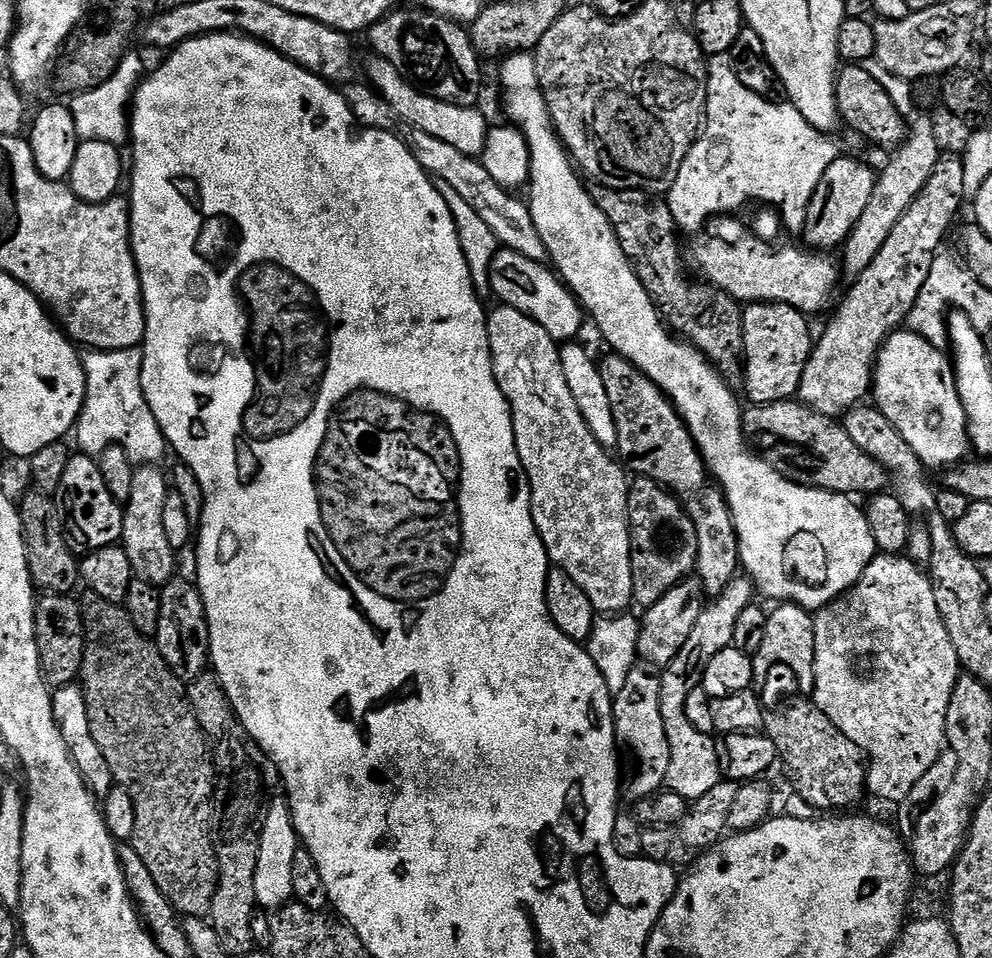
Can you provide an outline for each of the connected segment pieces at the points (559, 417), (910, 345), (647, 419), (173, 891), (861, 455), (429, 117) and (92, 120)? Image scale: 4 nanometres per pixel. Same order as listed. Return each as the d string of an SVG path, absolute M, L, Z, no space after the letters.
M496 306L488 312L488 341L494 378L508 399L518 458L532 491L534 526L546 546L549 561L563 572L568 572L570 578L586 590L586 598L590 598L597 613L627 613L634 604L632 539L628 529L629 473L615 459L612 461L608 457L611 456L609 449L602 447L594 434L590 434L590 428L578 410L578 402L574 402L574 394L570 394L570 386L566 386L558 341L550 338L545 328L538 326L538 322L524 312Z
M897 330L881 346L874 365L874 404L882 414L886 414L886 418L890 418L890 422L894 422L898 434L902 434L906 442L910 442L910 450L914 450L914 454L918 454L918 458L929 469L944 470L949 466L959 465L967 457L964 455L969 455L968 419L962 398L958 394L956 369L947 351L926 342L926 338L922 338L917 332Z
M608 354L599 365L606 395L610 397L610 410L614 410L614 426L618 426L615 451L620 452L623 467L636 476L649 476L680 501L690 522L694 522L698 538L695 571L698 583L705 597L720 596L742 568L738 534L723 488L712 479L712 473L704 465L684 419L654 381L646 378L646 374L639 372L630 361L615 354Z
M88 594L82 600L84 614L84 665L80 671L80 680L86 698L86 710L90 714L90 734L94 734L94 742L98 742L98 750L102 750L102 758L106 758L106 766L110 766L110 774L113 781L119 787L125 788L134 798L134 834L131 838L132 849L142 858L146 870L150 870L154 882L158 882L158 890L166 894L166 898L177 913L184 918L204 918L212 911L214 894L220 881L220 867L216 861L216 845L214 843L214 789L218 783L216 769L214 767L214 752L210 747L208 735L202 730L198 718L192 709L192 703L188 701L188 689L185 681L177 678L166 666L162 654L156 649L155 643L149 637L142 635L136 629L134 622L130 622L128 611L122 606L106 602L106 598Z
M799 399L752 404L743 409L742 415L745 440L778 474L796 484L827 492L861 492L864 498L883 493L889 487L888 471L851 440L839 419L818 414Z
M372 54L369 60L362 64L362 72L366 77L367 83L374 91L379 94L386 102L390 102L390 110L394 110L394 114L398 118L402 118L402 122L410 122L410 126L414 126L414 130L422 130L422 134L430 134L433 138L438 138L442 142L446 142L450 146L455 146L457 150L462 150L462 154L467 156L479 157L484 153L486 146L486 138L490 121L480 113L479 107L467 108L466 106L454 106L450 102L442 102L438 98L434 98L430 94L420 92L405 76L398 74L398 69L394 67L394 62L386 62L386 58Z
M129 50L120 60L120 65L98 86L94 86L85 92L75 93L71 97L70 107L74 114L74 126L78 126L78 134L81 140L93 140L94 142L110 142L117 146L124 146L130 140L130 109L132 98L136 95L141 80L146 75L144 60L136 53Z

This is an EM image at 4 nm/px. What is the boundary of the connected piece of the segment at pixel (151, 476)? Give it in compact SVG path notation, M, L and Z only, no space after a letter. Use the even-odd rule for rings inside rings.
M156 466L137 467L134 474L134 487L130 498L123 505L124 525L120 539L126 550L126 558L130 558L130 566L135 579L145 580L157 586L163 586L177 579L176 556L177 549L170 546L166 539L166 529L162 523L166 494L170 490L170 480L167 475L160 473Z

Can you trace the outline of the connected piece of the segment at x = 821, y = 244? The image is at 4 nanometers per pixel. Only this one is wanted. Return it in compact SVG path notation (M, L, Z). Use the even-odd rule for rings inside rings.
M837 155L834 162L830 162L830 166L826 166L826 174L822 174L822 182L818 182L818 186L814 190L814 198L810 198L810 206L806 214L806 222L802 239L805 240L809 249L815 250L820 254L828 254L833 250L839 249L848 240L848 235L854 230L854 226L858 226L858 218L862 218L866 205L870 202L870 194L874 194L874 188L877 181L877 173L872 173L872 168L868 164L863 164L860 160L855 160L852 156Z

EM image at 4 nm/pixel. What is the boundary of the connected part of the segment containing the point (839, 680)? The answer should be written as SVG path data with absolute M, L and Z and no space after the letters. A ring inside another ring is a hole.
M878 554L878 555L876 555L876 556L875 556L875 557L874 557L874 558L873 558L873 560L872 560L872 561L871 561L871 562L870 562L870 566L866 566L866 570L865 570L865 571L864 571L864 573L863 573L863 574L862 574L862 578L858 578L858 582L857 582L857 583L856 583L856 585L855 585L855 586L853 586L853 588L850 588L850 589L848 589L848 591L847 591L847 592L845 592L845 593L844 593L844 595L843 595L843 596L841 596L841 597L840 597L840 599L838 599L838 600L834 600L834 601L832 601L832 603L831 603L831 604L829 604L829 605L828 605L828 607L827 607L827 608L822 608L822 609L819 609L819 611L817 611L817 612L816 612L816 613L815 613L815 616L814 616L814 619L815 619L815 622L816 622L816 625L815 625L815 626L814 626L814 682L815 682L815 683L816 683L816 686L815 686L815 688L813 688L813 689L812 689L812 691L811 691L811 693L810 693L810 696L811 696L811 699L812 699L812 700L813 700L813 701L814 701L814 703L815 703L815 705L816 705L816 707L817 707L817 709L818 709L818 710L819 710L819 711L820 711L820 712L821 712L821 713L822 713L822 714L826 714L826 718L830 718L830 722L834 722L834 726L838 726L838 730L842 730L842 734L846 734L846 738L850 738L850 742L854 742L854 746L858 746L858 747L859 747L859 748L861 748L861 749L862 749L862 750L863 750L863 751L864 751L864 754L865 754L865 757L866 757L866 760L867 760L867 763L868 763L868 764L869 764L869 765L870 765L870 767L869 767L869 768L868 768L868 778L867 778L867 781L866 781L866 788L867 788L867 791L868 791L868 792L869 792L869 793L871 793L871 795L872 795L872 792L873 792L873 794L874 794L874 795L876 795L876 796L877 796L877 798L878 798L878 799L880 799L880 800L893 800L893 802L899 802L899 801L902 801L902 800L904 800L904 799L905 799L905 798L906 798L906 794L910 794L910 790L914 790L914 786L918 786L918 778L922 778L922 774L926 774L926 770L930 770L930 766L934 766L934 762L938 762L938 758L939 758L939 757L940 757L940 753L941 753L941 752L943 752L943 750L944 750L944 746L945 746L945 743L946 743L946 722L947 722L947 721L948 721L948 711L949 711L949 710L950 710L950 700L951 700L951 698L952 698L952 695L953 695L953 694L954 694L954 688L955 688L955 686L956 686L956 683L957 683L957 682L958 682L958 678L959 678L959 677L960 677L960 675L961 675L961 674L962 674L962 669L961 669L961 666L960 666L960 659L959 659L959 658L958 658L958 654L957 654L957 653L956 653L956 651L955 651L955 650L954 650L954 642L950 642L950 634L946 634L946 622L942 622L942 614L938 614L938 602L934 602L934 586L933 586L933 585L932 585L932 582L931 582L931 579L930 579L930 577L929 577L929 575L928 575L928 573L927 573L927 571L925 571L925 569L924 569L924 568L923 568L923 567L921 567L921 565L919 565L919 564L916 564L916 563L914 563L914 562L913 562L913 560L909 560L909 559L908 559L908 557L907 557L907 555L904 555L904 554L901 554L901 555L899 555L899 556L886 556L886 555L883 555L883 554Z

